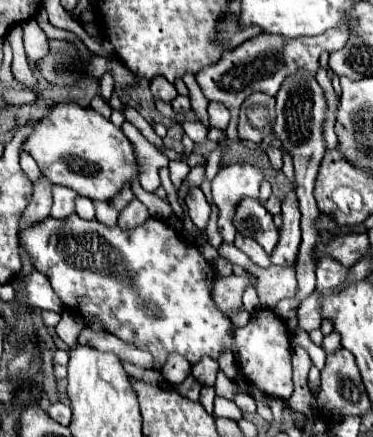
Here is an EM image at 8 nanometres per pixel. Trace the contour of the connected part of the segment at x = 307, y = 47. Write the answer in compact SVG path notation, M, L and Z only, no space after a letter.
M328 30L320 36L312 36L312 38L306 38L306 36L284 38L278 34L264 34L262 32L262 34L246 40L238 48L226 52L224 58L220 58L220 62L216 66L206 66L204 70L200 70L200 74L196 74L196 80L208 100L222 102L230 108L232 122L230 122L230 128L226 130L226 138L240 144L242 140L236 134L238 108L252 92L268 92L274 96L280 90L284 78L296 74L298 70L308 70L308 72L316 74L320 54L340 50L344 46L344 42L346 42L346 38L342 40L342 38L332 36L332 30Z

